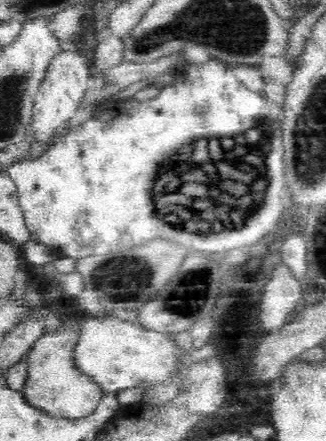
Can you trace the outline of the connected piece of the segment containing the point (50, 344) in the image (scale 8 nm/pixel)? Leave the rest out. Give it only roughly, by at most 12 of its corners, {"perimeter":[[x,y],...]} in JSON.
{"perimeter":[[68,320],[29,350],[29,405],[80,419],[105,393],[73,354],[81,336]]}

